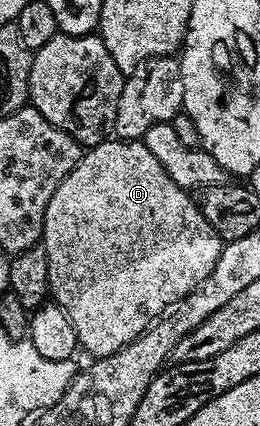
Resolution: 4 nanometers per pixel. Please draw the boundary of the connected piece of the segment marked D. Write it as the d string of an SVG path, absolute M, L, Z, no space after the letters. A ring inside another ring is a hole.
M106 140L97 146L88 147L75 164L75 168L59 184L59 188L55 188L55 196L51 196L51 204L47 204L43 235L49 269L49 292L52 301L61 306L63 312L67 312L71 328L75 328L77 345L82 351L86 350L89 353L90 359L111 356L111 352L119 352L119 348L131 344L131 340L135 340L144 330L148 330L169 307L183 300L183 296L187 296L196 286L200 286L203 280L207 280L207 276L211 276L215 260L219 260L223 243L215 228L207 224L200 205L189 198L192 198L190 191L183 190L179 184L171 180L171 176L167 176L163 164L159 164L159 160L151 156L151 152L141 140Z

